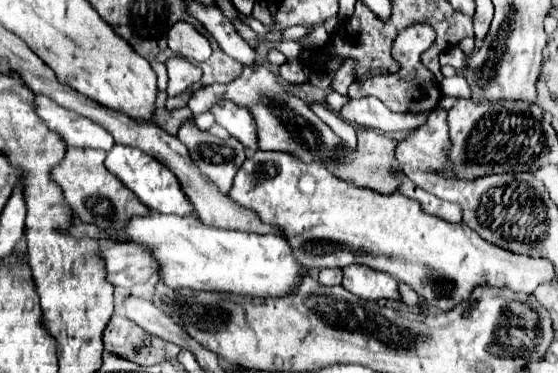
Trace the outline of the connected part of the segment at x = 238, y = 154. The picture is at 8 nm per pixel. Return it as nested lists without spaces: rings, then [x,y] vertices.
[[[186,123],[178,131],[178,139],[190,149],[196,167],[206,177],[210,177],[224,195],[228,195],[232,181],[246,157],[244,145],[240,145],[240,141],[236,141],[234,137],[212,137],[190,123]]]

